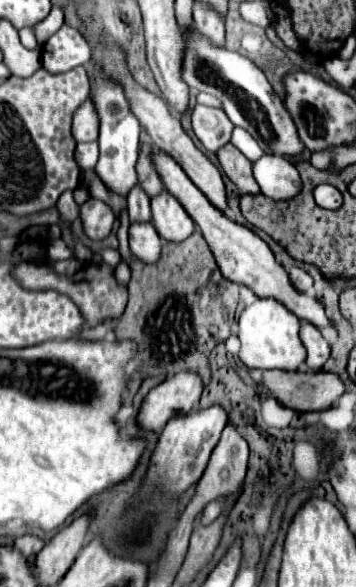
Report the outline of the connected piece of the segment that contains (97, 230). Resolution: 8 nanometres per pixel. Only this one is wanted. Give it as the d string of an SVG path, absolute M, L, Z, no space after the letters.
M90 197L84 205L80 205L80 217L84 223L84 231L90 239L104 239L114 223L114 211L104 201L96 201Z

